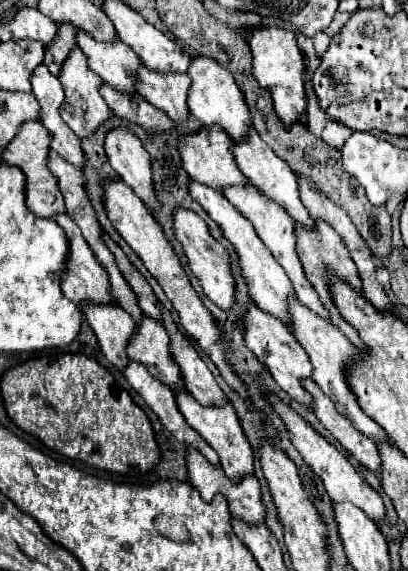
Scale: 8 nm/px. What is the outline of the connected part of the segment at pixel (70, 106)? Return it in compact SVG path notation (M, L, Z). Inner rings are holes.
M73 48L73 52L69 52L67 60L63 62L61 70L59 70L59 80L65 88L65 100L59 106L59 114L65 120L65 124L79 136L89 136L91 132L95 132L95 128L99 128L101 124L107 122L111 110L105 104L103 96L99 94L99 86L103 80L99 80L99 76L95 76L95 72L91 72L87 58L83 56L81 48Z

